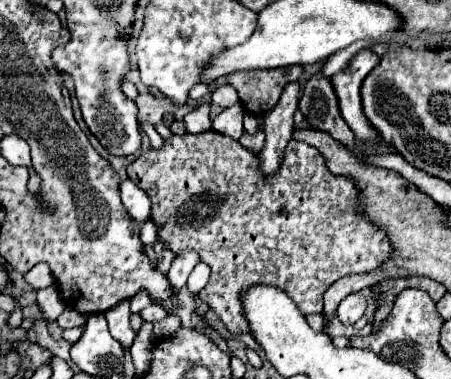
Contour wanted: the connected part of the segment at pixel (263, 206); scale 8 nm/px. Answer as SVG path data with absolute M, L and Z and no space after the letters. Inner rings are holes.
M204 131L198 135L192 135L192 133L172 135L170 139L164 141L164 147L160 151L150 149L150 151L142 153L134 163L128 165L128 177L132 177L132 181L142 191L146 191L146 195L152 201L152 215L150 217L152 217L154 225L158 227L158 241L166 249L170 249L174 255L182 255L186 249L196 251L200 255L200 261L204 261L212 269L210 283L202 289L200 301L206 303L220 317L220 321L226 325L226 329L234 335L250 333L250 327L248 327L248 321L244 315L244 307L242 307L242 297L252 285L278 287L296 303L296 307L300 309L302 315L314 315L314 313L322 313L324 293L336 279L340 279L344 275L352 275L352 273L374 271L376 267L380 267L380 263L384 263L384 259L388 259L388 255L392 255L392 243L388 243L388 235L384 235L384 231L380 231L380 227L372 227L372 223L368 223L364 219L364 215L360 215L360 211L356 211L356 187L352 187L352 179L340 179L340 175L332 175L332 171L328 171L328 167L324 167L324 155L320 155L320 151L316 151L312 145L292 139L284 151L284 159L282 159L280 167L272 175L264 175L258 167L258 161L260 161L258 153L242 147L232 137L216 133L216 131Z

